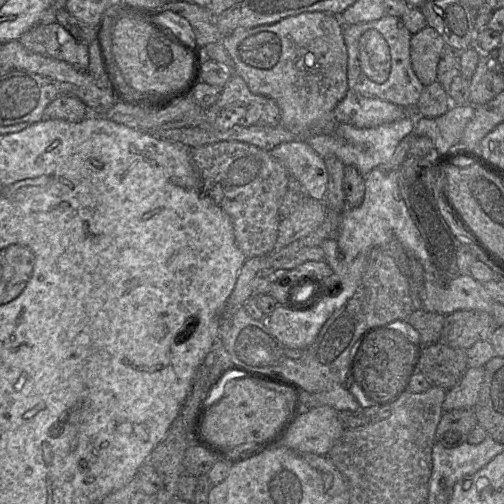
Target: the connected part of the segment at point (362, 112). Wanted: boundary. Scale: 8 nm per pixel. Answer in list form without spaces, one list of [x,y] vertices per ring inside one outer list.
[[[348,90],[332,113],[337,123],[358,128],[376,127],[407,116],[406,109],[390,101],[365,97]]]

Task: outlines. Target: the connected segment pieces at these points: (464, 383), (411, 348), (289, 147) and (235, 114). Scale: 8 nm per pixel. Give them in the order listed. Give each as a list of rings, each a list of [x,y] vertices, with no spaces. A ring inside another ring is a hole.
[[[484,367],[468,368],[461,381],[447,390],[443,412],[455,409],[474,408],[484,380]]]
[[[379,329],[369,333],[360,343],[356,341],[351,349],[351,371],[354,381],[362,390],[379,404],[396,400],[406,380],[418,364],[419,345],[412,340],[394,333],[390,329]]]
[[[296,140],[281,143],[270,150],[271,155],[280,161],[289,173],[302,186],[305,196],[324,201],[328,173],[324,159],[306,141]]]
[[[231,75],[221,88],[217,101],[206,109],[206,121],[203,126],[196,127],[224,131],[234,126],[276,126],[278,124],[280,124],[280,109],[277,103],[269,97],[252,93],[240,76]]]

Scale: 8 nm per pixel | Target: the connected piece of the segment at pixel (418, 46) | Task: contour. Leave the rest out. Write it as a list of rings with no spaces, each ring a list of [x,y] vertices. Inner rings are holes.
[[[428,25],[412,34],[411,64],[417,78],[424,86],[437,81],[437,67],[445,45],[442,36]]]

